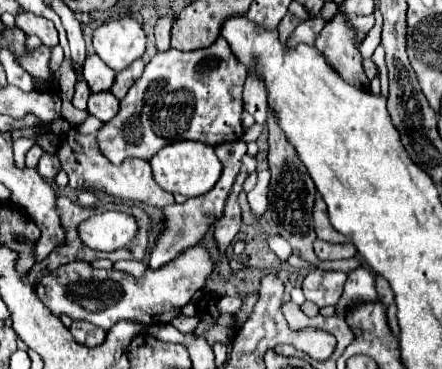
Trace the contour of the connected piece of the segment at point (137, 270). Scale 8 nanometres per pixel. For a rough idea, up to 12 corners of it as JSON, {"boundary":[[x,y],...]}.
{"boundary":[[117,261],[115,269],[141,275],[143,261]]}

